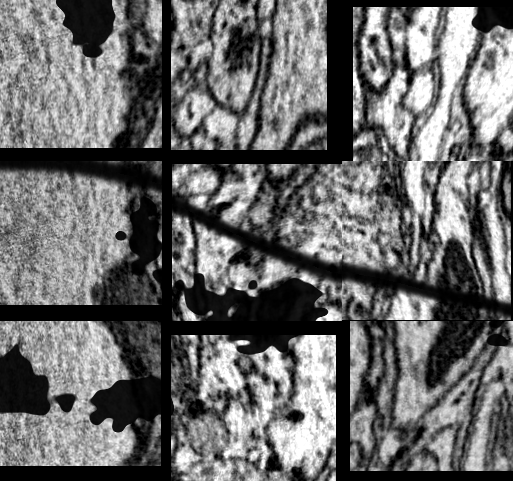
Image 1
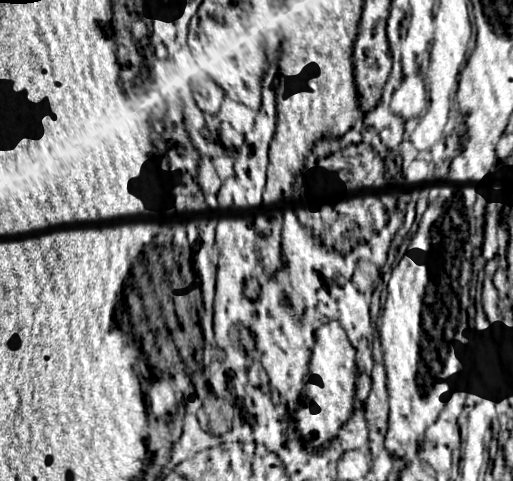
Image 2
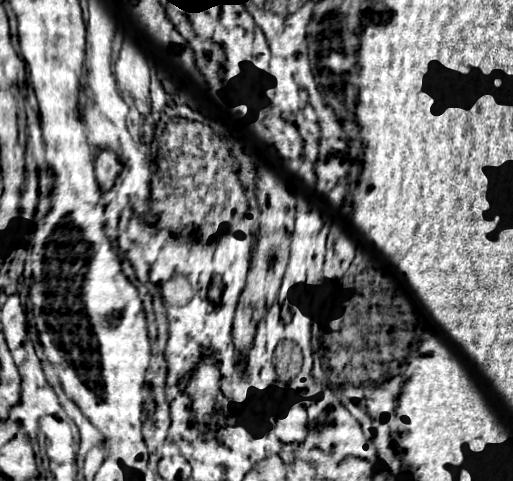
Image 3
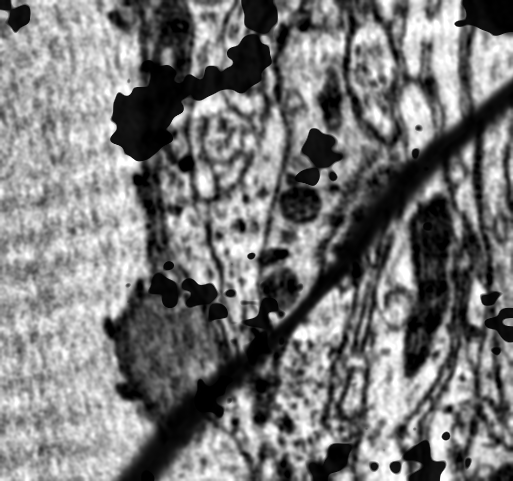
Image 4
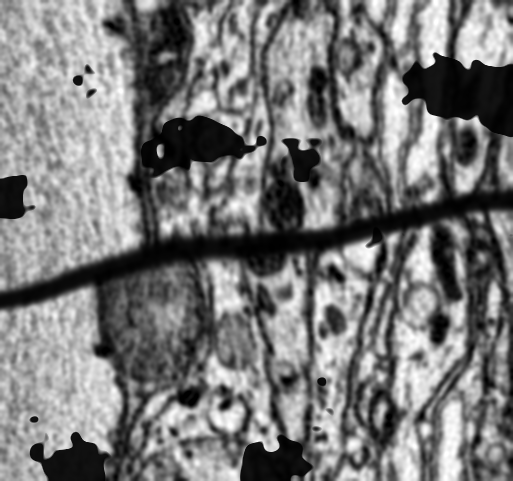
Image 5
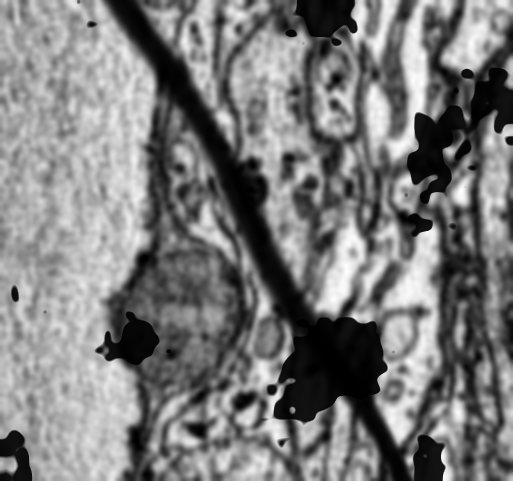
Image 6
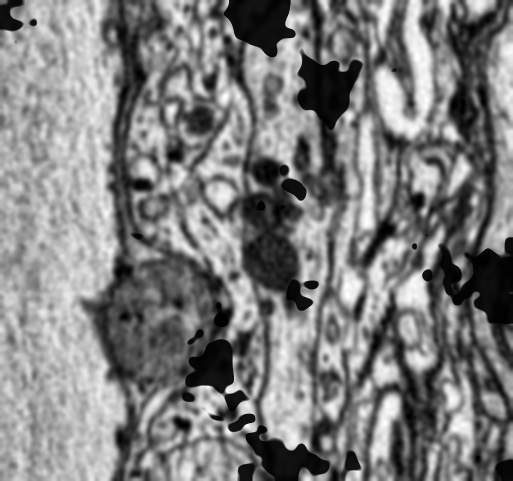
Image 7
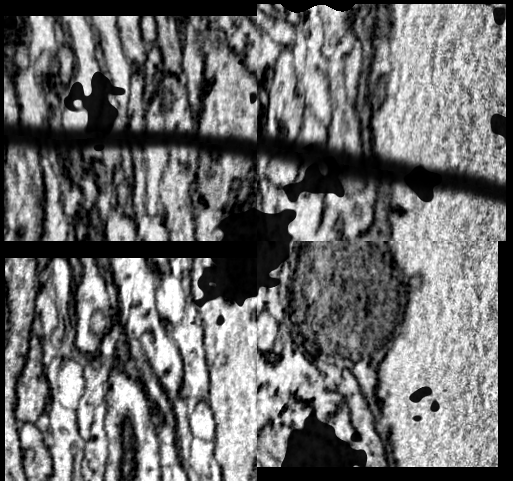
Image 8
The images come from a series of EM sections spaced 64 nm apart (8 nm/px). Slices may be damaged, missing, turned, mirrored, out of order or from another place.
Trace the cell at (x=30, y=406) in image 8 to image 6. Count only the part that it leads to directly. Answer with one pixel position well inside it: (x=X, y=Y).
(x=483, y=384)

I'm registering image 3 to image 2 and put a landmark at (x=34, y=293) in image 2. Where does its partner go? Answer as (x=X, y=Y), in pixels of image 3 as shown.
(x=480, y=326)

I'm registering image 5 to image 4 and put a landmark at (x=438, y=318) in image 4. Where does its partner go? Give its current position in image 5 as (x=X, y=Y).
(x=459, y=316)

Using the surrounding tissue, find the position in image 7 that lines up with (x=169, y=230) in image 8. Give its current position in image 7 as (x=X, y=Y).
(x=349, y=234)

